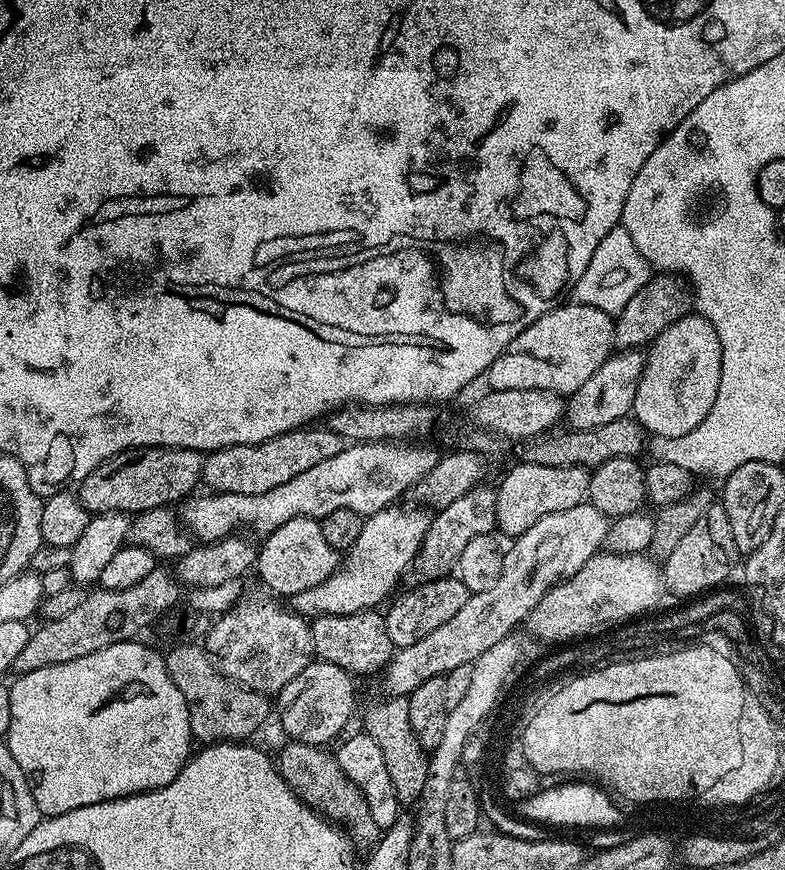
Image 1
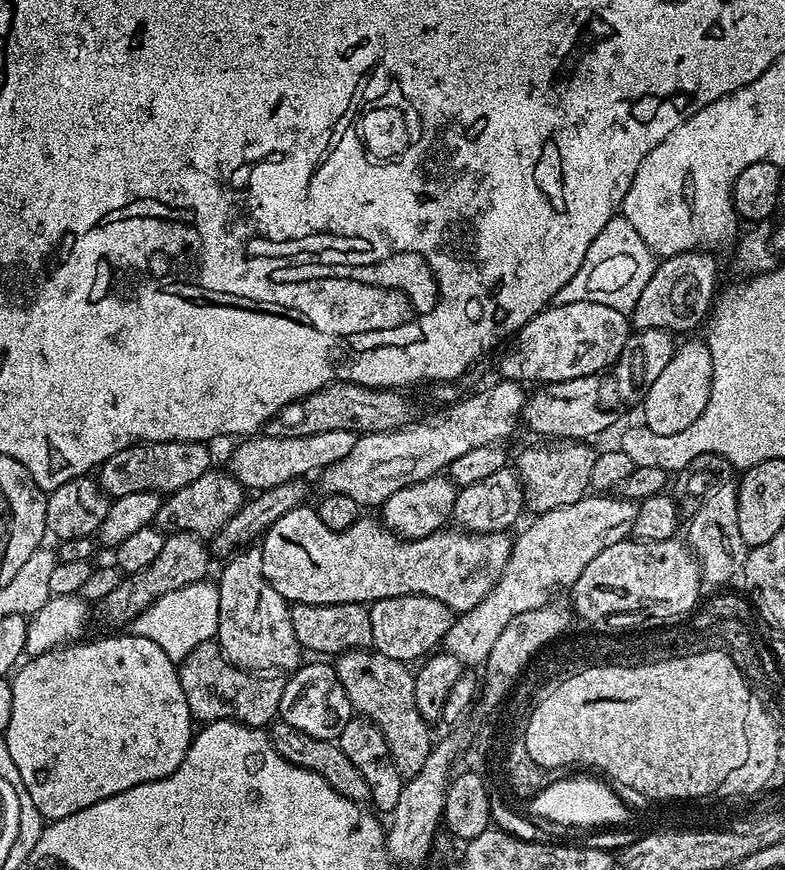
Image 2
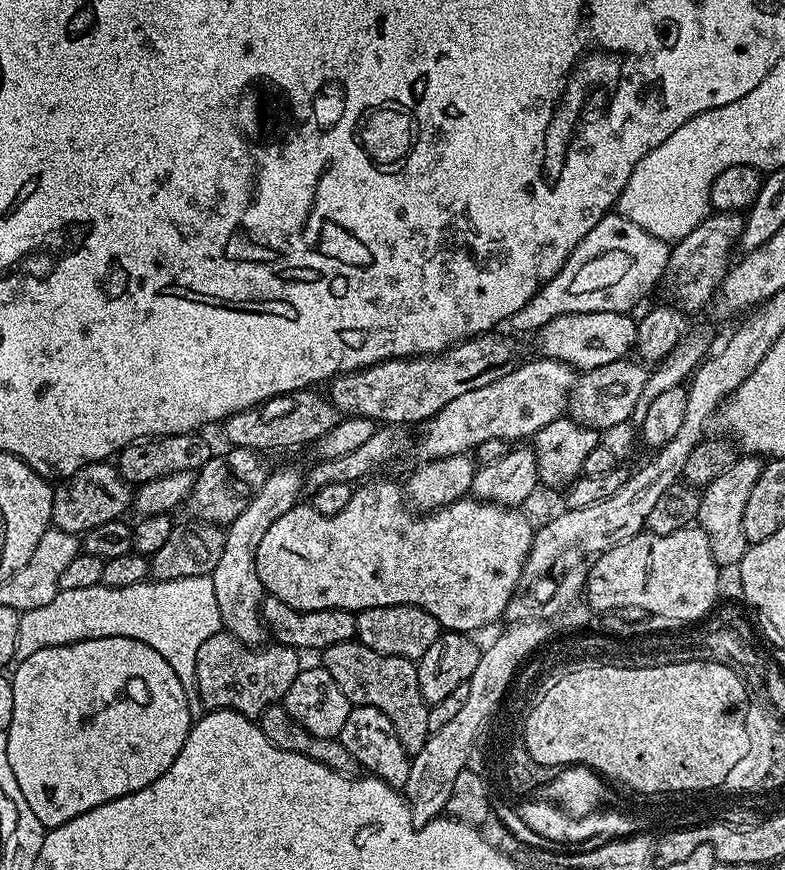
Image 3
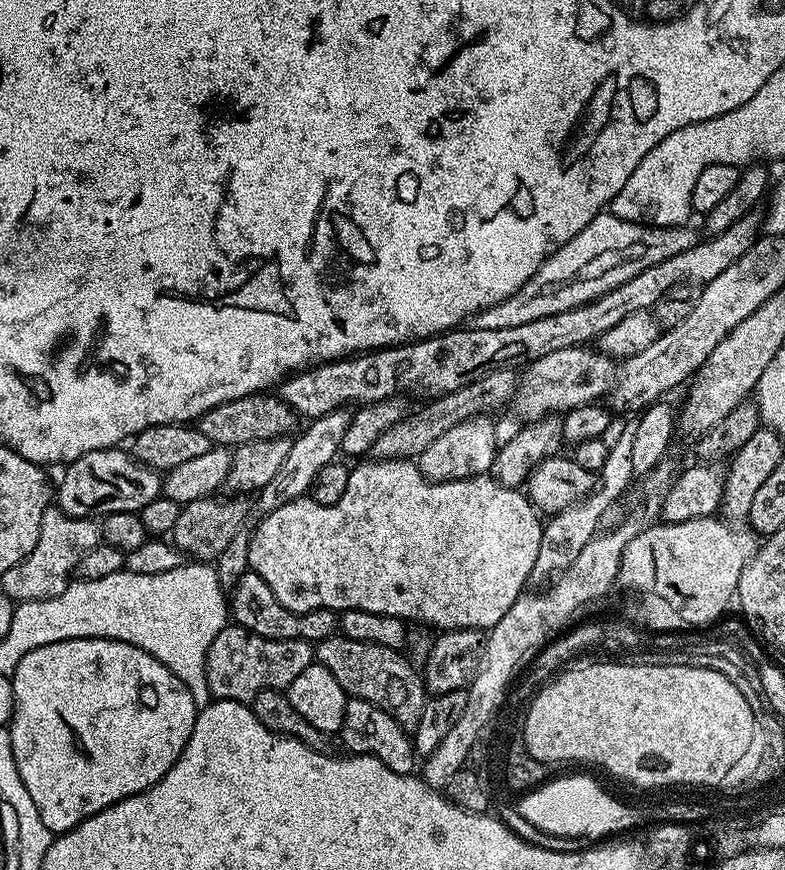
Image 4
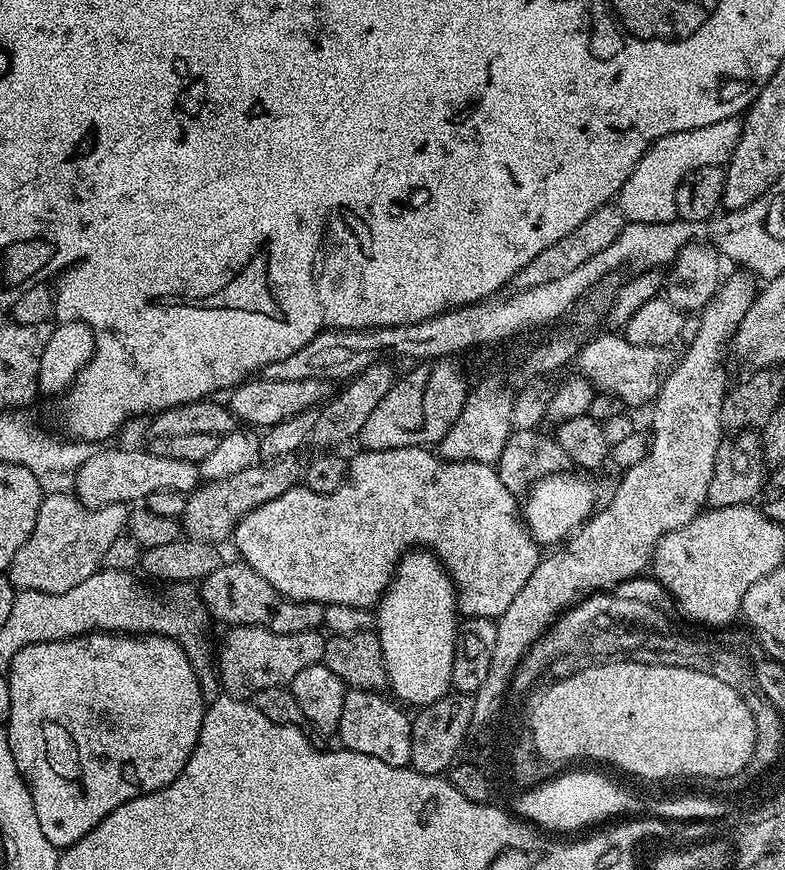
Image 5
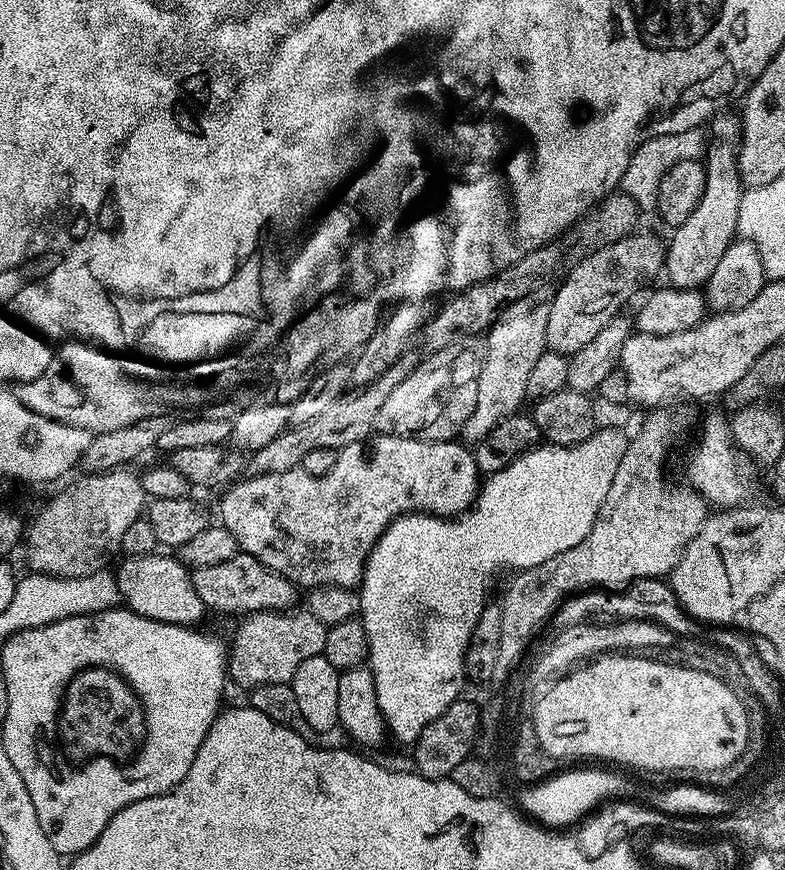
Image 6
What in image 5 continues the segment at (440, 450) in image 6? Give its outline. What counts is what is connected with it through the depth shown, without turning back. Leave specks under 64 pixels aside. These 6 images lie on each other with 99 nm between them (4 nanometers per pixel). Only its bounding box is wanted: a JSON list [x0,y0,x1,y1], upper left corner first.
[234,447,542,620]

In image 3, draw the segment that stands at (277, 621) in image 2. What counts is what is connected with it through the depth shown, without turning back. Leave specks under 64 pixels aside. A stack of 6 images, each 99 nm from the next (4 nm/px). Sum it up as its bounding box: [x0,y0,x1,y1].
[210,468,302,646]

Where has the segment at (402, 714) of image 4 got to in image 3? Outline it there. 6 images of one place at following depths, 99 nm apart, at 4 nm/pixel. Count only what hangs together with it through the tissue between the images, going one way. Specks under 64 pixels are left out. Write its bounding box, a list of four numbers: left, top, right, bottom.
[321,640,430,756]

